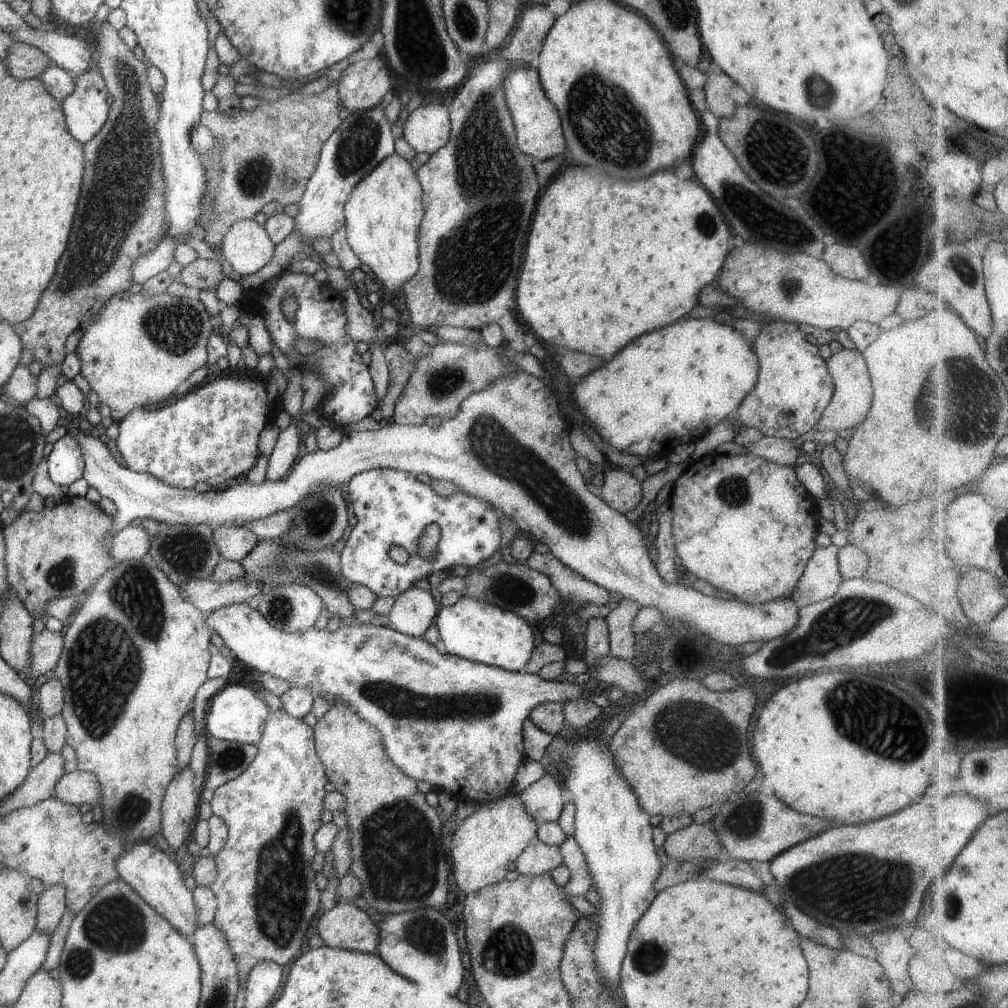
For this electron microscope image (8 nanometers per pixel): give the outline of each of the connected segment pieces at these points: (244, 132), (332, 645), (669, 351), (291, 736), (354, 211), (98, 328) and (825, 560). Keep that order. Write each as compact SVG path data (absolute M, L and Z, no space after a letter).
M332 84L313 96L307 96L294 87L292 93L281 99L257 100L253 110L240 108L231 116L201 110L200 124L223 138L219 158L221 174L211 202L211 210L215 210L217 216L202 232L207 245L213 250L219 249L227 228L235 220L252 219L267 202L279 202L283 206L299 202L323 143L341 124L340 107L336 85Z
M239 603L231 604L229 606L221 606L217 610L209 613L209 616L205 619L206 627L211 631L217 633L223 644L230 649L232 658L237 656L241 662L245 662L247 666L256 668L261 673L267 673L273 677L277 677L285 682L289 682L291 687L305 688L310 691L314 696L319 694L330 701L343 702L350 710L353 710L353 714L357 714L357 718L361 718L363 722L375 726L377 732L381 734L381 744L383 744L383 750L385 750L385 756L393 762L393 766L397 766L397 770L401 770L405 776L413 778L416 782L427 782L431 789L445 790L453 794L463 794L465 798L471 798L475 802L484 803L489 802L507 793L511 793L513 777L517 772L517 768L525 758L524 752L524 740L522 735L522 722L528 718L530 709L543 702L559 702L565 703L569 700L579 700L579 698L585 697L583 685L577 685L571 682L554 682L543 680L535 674L527 674L521 670L519 672L511 672L497 668L496 666L481 664L464 658L459 658L455 655L440 654L432 644L427 643L421 637L410 637L399 633L390 627L382 627L379 624L373 622L369 624L363 624L360 622L353 622L349 626L343 626L339 624L337 630L328 632L325 627L318 630L316 627L309 627L307 630L297 630L297 632L283 632L277 630L259 614L258 610L254 607L254 603Z
M683 316L683 320L677 320L675 324L669 324L665 328L659 328L659 330L653 330L649 334L643 334L639 338L635 338L633 342L629 342L625 348L621 348L605 366L601 366L599 370L591 372L589 376L583 376L579 380L579 384L575 386L573 390L573 396L581 414L585 414L593 424L595 424L595 430L598 434L601 434L601 438L611 444L611 447L615 448L621 454L635 454L637 458L655 458L660 452L653 450L653 446L657 446L657 440L663 440L663 444L671 444L673 440L677 440L677 444L673 444L671 447L675 447L681 442L688 440L696 440L701 435L704 435L705 430L709 430L712 426L715 426L718 422L721 422L729 412L733 409L737 409L739 403L745 395L753 388L758 373L758 360L753 351L753 345L747 344L747 340L743 338L743 335L739 334L735 328L729 325L718 324L713 321L713 318L690 318Z
M277 709L270 712L269 716L265 718L263 722L263 730L261 731L261 738L257 740L256 747L257 752L253 762L249 763L249 766L239 776L232 778L229 782L218 786L213 790L213 795L210 800L210 809L213 815L221 818L221 821L225 823L227 828L227 838L225 844L219 849L217 854L214 854L214 862L217 874L215 880L211 883L209 890L213 892L217 906L215 908L214 917L212 923L217 926L217 930L221 930L223 938L233 954L233 960L237 964L238 984L244 989L247 982L247 974L249 970L257 964L257 962L273 961L278 965L282 965L284 968L288 967L294 958L299 955L299 948L303 944L303 936L305 930L309 926L309 922L313 920L315 912L319 910L319 895L320 891L315 886L315 872L311 868L311 860L315 856L315 844L313 844L313 834L317 832L317 829L322 825L319 816L322 813L323 796L325 796L325 790L323 786L328 782L325 776L324 766L321 764L317 753L315 752L313 730L311 727L299 718L293 718L289 716L283 709Z
M393 152L378 162L365 178L361 178L345 200L343 222L347 242L353 254L357 254L359 262L369 266L370 276L377 278L378 284L386 290L398 292L401 284L405 284L405 280L409 280L417 272L417 234L423 218L422 192L416 173L409 166L409 162Z
M124 291L111 296L105 304L97 319L81 333L74 354L80 360L81 376L97 394L98 402L110 408L112 420L118 422L131 410L145 409L146 406L167 400L191 372L206 364L207 338L214 320L201 301L171 297L166 293L149 296L142 291L137 294Z
M829 544L825 548L816 547L813 554L809 557L807 564L804 566L803 572L793 588L790 598L793 599L795 606L800 609L801 607L807 606L825 600L829 598L839 586L842 581L837 560L838 547L834 544Z

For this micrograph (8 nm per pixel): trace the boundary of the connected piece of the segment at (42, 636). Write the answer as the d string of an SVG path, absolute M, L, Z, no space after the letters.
M41 631L32 638L32 665L29 666L27 680L30 682L37 676L53 670L63 646L63 631Z

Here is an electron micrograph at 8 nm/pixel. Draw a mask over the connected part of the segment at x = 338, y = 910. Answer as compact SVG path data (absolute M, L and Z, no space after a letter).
M336 902L330 910L324 910L319 916L316 925L317 934L329 947L374 954L377 948L379 925L374 924L369 918L370 915L351 902Z

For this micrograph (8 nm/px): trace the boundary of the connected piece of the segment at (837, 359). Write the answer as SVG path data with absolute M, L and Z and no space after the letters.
M843 347L839 352L829 356L826 365L833 380L834 389L831 400L827 403L823 414L821 414L814 426L817 426L821 432L823 430L841 432L841 430L855 428L857 424L861 424L865 420L872 399L871 380L862 352Z

